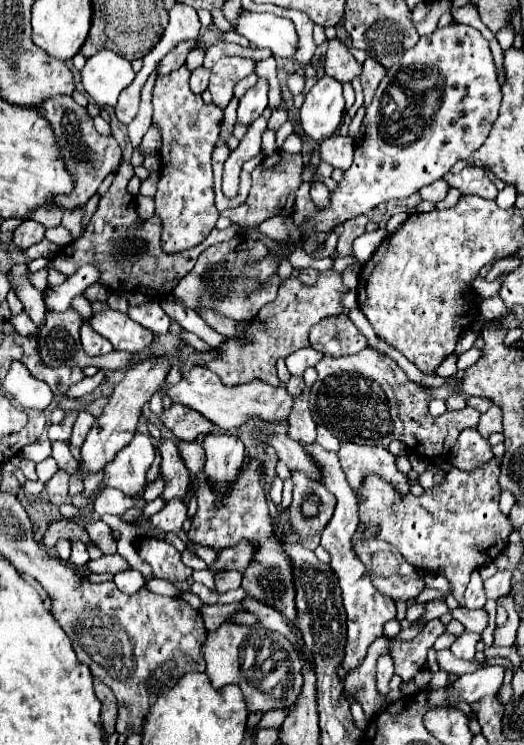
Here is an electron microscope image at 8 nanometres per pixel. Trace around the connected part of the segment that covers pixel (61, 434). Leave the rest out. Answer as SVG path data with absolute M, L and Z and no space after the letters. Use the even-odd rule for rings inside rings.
M67 411L67 417L65 417L65 421L63 421L61 425L51 425L51 427L49 427L49 441L51 441L51 443L57 441L57 439L69 441L69 437L71 437L71 427L73 427L75 419L77 419L77 411Z

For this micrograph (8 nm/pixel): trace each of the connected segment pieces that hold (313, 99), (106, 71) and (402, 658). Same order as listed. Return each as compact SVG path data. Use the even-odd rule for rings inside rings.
M323 75L305 95L301 107L301 127L307 137L323 141L337 131L343 111L343 85L335 77Z
M109 49L99 51L81 71L85 91L95 99L97 105L117 105L121 91L125 91L135 79L131 63Z
M431 619L413 641L395 641L391 645L395 673L405 683L411 681L421 671L421 667L427 663L427 651L433 647L435 639L441 633L445 633L445 625L439 619Z

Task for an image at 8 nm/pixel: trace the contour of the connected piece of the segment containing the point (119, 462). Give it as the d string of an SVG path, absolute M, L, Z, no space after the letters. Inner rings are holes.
M135 433L133 441L123 447L105 467L103 487L115 487L127 497L137 497L147 487L147 471L155 459L155 447L149 435Z

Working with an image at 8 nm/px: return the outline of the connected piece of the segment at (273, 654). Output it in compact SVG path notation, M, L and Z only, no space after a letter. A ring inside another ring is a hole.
M223 623L217 631L209 631L207 639L201 647L207 675L215 689L221 689L229 683L241 687L247 709L249 711L269 711L273 707L287 709L295 703L299 689L303 685L301 677L301 659L293 649L287 637L281 633L273 633L263 625L239 625L239 623Z

